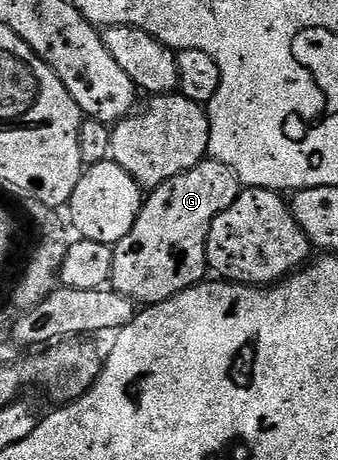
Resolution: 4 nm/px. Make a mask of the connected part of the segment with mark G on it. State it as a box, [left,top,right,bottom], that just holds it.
[109,160,243,304]

